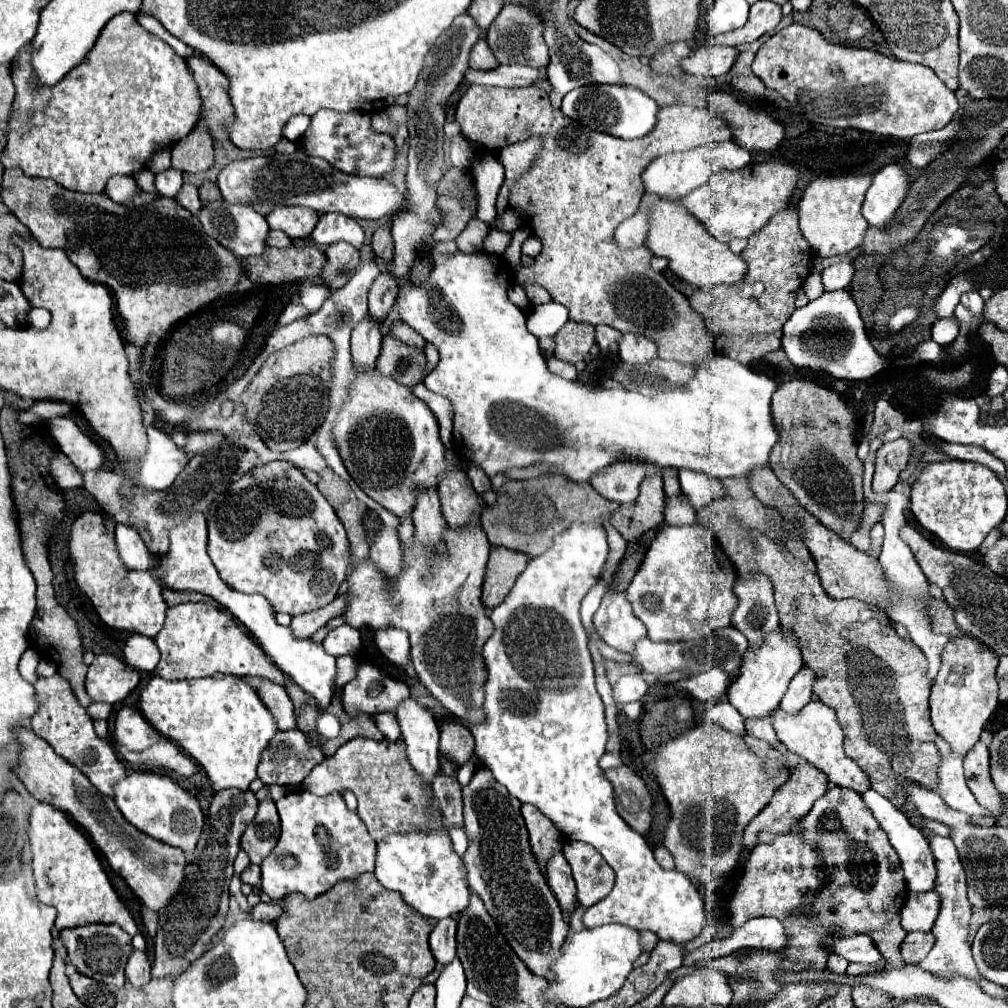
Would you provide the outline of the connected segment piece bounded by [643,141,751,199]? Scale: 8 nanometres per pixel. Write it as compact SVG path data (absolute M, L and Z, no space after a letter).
M735 141L709 143L709 145L689 149L689 151L675 151L675 153L657 157L643 171L643 183L645 183L645 191L649 191L649 193L657 193L663 199L679 199L679 197L687 195L689 191L707 183L707 179L713 173L719 173L723 169L731 169L731 171L743 169L745 165L749 165L749 161L751 161L751 155L747 151L743 151L743 147L739 147Z

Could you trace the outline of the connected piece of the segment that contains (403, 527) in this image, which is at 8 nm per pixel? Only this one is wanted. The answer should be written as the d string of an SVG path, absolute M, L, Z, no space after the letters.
M408 515L400 522L400 528L398 528L398 534L401 544L408 542L414 533L414 525L411 515Z

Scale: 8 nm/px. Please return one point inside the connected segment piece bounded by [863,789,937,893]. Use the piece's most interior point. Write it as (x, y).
(918, 864)

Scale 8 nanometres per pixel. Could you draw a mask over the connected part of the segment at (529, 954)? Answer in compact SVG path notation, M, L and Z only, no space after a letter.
M479 767L469 785L463 787L463 807L463 829L469 837L469 849L463 861L469 889L483 899L499 931L527 969L551 981L551 965L561 955L569 925L563 921L561 907L535 863L521 815L521 801L497 783L491 771Z

